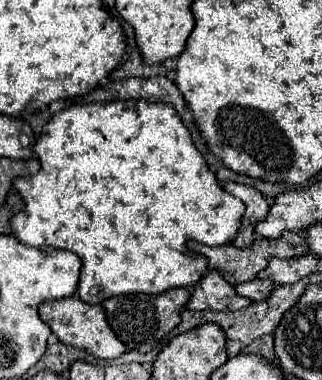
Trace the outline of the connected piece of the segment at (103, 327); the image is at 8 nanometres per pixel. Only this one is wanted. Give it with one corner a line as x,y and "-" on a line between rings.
68,296
68,298
60,298
60,300
42,302
38,306
38,312
40,312
42,320
50,326
50,330
58,336
58,340
68,344
68,346
76,346
76,348
88,350
96,358
104,358
104,360
118,358
126,350
124,344
116,338
116,334
108,326
104,308
100,304
88,304
88,302
82,302
76,296

